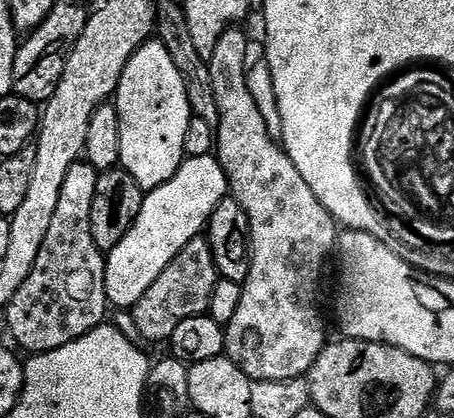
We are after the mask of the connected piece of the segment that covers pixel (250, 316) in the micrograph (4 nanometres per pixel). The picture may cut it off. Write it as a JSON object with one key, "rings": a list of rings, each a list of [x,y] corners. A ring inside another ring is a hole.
{"rings":[[[235,27],[226,31],[224,35],[220,35],[220,40],[216,43],[216,51],[212,51],[212,59],[208,63],[212,75],[212,92],[216,95],[216,111],[218,112],[216,156],[223,167],[224,175],[227,177],[229,192],[232,194],[234,201],[240,203],[240,207],[244,207],[250,224],[250,270],[248,271],[248,279],[241,282],[242,294],[240,295],[240,305],[236,310],[236,315],[224,327],[226,330],[225,356],[230,357],[232,363],[236,363],[236,367],[240,367],[240,371],[244,371],[244,375],[248,375],[253,382],[290,381],[305,378],[309,374],[311,367],[316,363],[320,351],[325,349],[328,344],[326,325],[322,322],[322,309],[318,306],[318,288],[322,285],[322,272],[326,269],[326,260],[329,257],[331,260],[335,256],[340,229],[332,214],[324,207],[324,203],[320,203],[320,199],[316,199],[316,195],[312,195],[312,187],[308,187],[308,183],[304,183],[304,175],[300,175],[300,171],[296,171],[296,163],[292,163],[292,159],[286,154],[286,150],[276,140],[275,134],[274,137],[270,134],[271,122],[266,121],[264,115],[256,107],[252,81],[246,78],[246,52],[250,49],[250,41],[246,38],[244,30],[245,28]]]}

